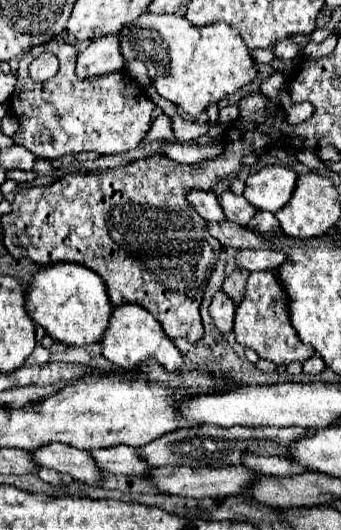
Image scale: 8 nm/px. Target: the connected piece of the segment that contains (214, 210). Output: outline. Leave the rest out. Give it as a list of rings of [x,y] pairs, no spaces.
[[[191,191],[187,195],[187,199],[191,199],[191,205],[197,209],[197,213],[207,219],[207,221],[227,221],[227,217],[223,215],[223,209],[219,207],[219,199],[213,191]]]

